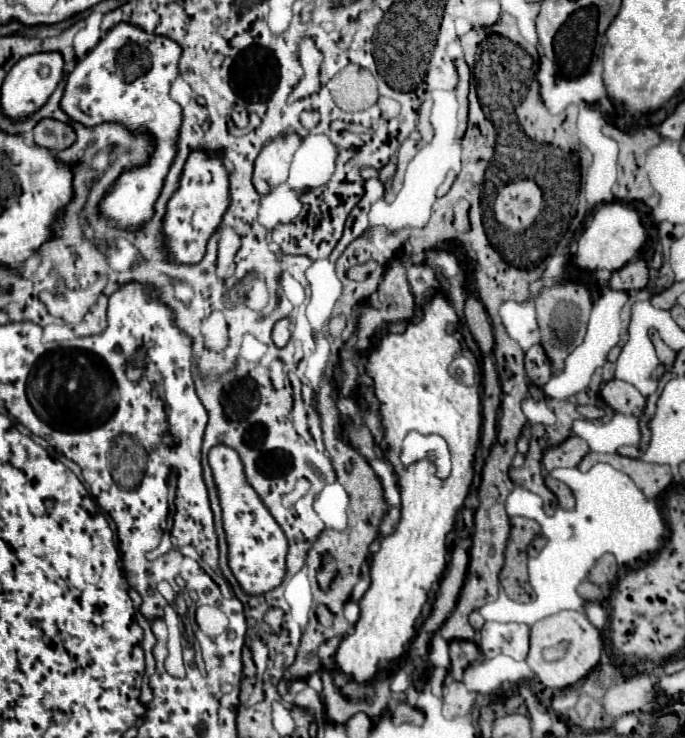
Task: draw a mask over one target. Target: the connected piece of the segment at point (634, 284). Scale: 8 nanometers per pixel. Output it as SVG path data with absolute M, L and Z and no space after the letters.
M636 260L620 268L610 278L610 288L630 292L630 290L642 290L648 286L648 266L644 260Z

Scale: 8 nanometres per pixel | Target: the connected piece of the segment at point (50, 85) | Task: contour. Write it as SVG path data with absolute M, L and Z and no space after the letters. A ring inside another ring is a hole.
M38 52L34 56L24 56L22 60L18 60L2 84L4 114L12 118L26 118L32 112L36 112L58 86L62 72L64 72L64 60L62 56L58 56L58 52Z

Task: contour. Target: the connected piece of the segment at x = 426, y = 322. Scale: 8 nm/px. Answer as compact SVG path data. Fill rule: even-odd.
M436 274L436 280L438 286L434 294L420 306L422 320L408 322L404 332L378 338L368 350L366 360L366 374L374 380L374 394L380 402L382 426L386 430L382 446L390 448L386 460L398 476L402 510L394 532L384 538L380 550L372 554L372 584L360 600L360 618L354 626L354 634L342 638L334 656L338 668L352 674L356 682L374 680L404 656L406 646L414 636L416 620L428 600L428 590L440 580L446 568L444 540L456 524L456 512L462 508L474 476L472 462L482 426L480 382L464 386L458 376L450 372L450 364L458 354L470 356L470 362L478 360L462 340L460 320L450 290L444 286L440 274ZM412 430L418 430L420 434L438 434L448 442L452 474L446 482L440 482L434 474L424 474L424 466L420 464L408 470L402 466L402 440Z

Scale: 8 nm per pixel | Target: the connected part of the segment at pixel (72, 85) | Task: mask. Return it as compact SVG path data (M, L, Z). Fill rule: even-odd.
M118 22L112 26L98 46L82 58L68 74L62 110L84 126L102 122L124 122L130 130L150 130L156 140L156 150L150 162L138 170L122 172L112 190L100 204L104 216L118 222L122 228L136 230L154 214L154 202L162 190L164 176L176 156L176 136L180 128L180 104L170 98L170 86L178 76L178 58L182 48L166 36L148 34L146 30Z

